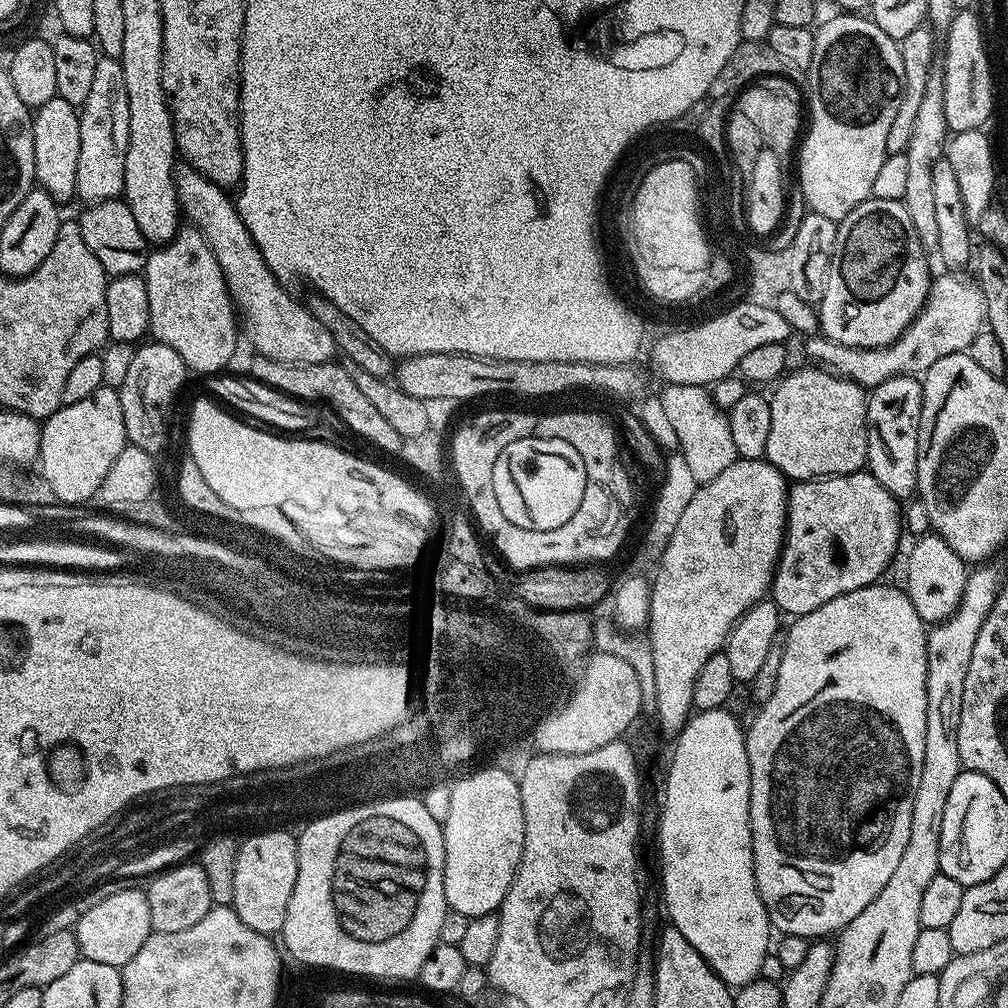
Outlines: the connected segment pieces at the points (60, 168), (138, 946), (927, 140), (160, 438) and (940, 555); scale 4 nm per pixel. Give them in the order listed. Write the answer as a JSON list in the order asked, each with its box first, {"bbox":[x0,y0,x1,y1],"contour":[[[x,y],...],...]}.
[{"bbox":[32,95,82,202],"contour":[[[58,95],[50,98],[50,102],[35,109],[32,129],[34,130],[36,184],[50,193],[58,202],[73,199],[76,196],[78,182],[78,150],[82,150],[80,113],[77,105],[66,102]]]},{"bbox":[74,887,153,969],"contour":[[[143,887],[120,888],[102,897],[97,904],[88,904],[75,924],[74,931],[83,959],[106,962],[106,966],[123,969],[124,964],[130,962],[138,950],[142,950],[142,942],[146,942],[146,938],[153,933],[147,891]]]},{"bbox":[902,71,950,250],"contour":[[[932,71],[926,78],[926,91],[922,93],[922,103],[914,118],[914,131],[906,152],[906,194],[902,201],[910,222],[914,222],[914,234],[925,250],[935,250],[938,246],[938,225],[936,223],[936,199],[934,198],[934,166],[945,155],[950,139],[944,105],[944,77],[939,71]]]},{"bbox":[118,342,190,451],"contour":[[[144,342],[136,350],[124,372],[124,381],[118,384],[128,444],[146,451],[162,451],[169,443],[168,403],[175,398],[176,391],[184,384],[184,379],[189,378],[190,371],[182,362],[178,350],[170,350],[170,346],[165,344]]]},{"bbox":[902,534,969,625],"contour":[[[925,534],[919,537],[915,543],[916,545],[908,552],[908,565],[904,568],[902,588],[907,592],[914,610],[918,610],[918,618],[922,618],[925,625],[940,624],[956,613],[956,608],[964,593],[964,583],[968,581],[969,569],[966,567],[966,561],[958,558],[958,554],[954,554],[954,550],[950,550],[950,546],[946,546],[946,542],[941,536]]]}]

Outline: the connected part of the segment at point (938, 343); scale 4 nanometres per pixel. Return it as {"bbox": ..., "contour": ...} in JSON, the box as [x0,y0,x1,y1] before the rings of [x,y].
{"bbox":[804,270,986,390],"contour":[[[948,270],[945,276],[936,276],[928,290],[928,297],[920,313],[910,322],[910,326],[894,343],[885,348],[851,348],[829,340],[823,334],[805,339],[804,352],[813,365],[832,372],[847,380],[853,380],[865,390],[877,388],[886,378],[895,376],[915,376],[928,372],[938,358],[946,354],[967,352],[970,342],[985,327],[986,302],[980,285],[971,275]]]}

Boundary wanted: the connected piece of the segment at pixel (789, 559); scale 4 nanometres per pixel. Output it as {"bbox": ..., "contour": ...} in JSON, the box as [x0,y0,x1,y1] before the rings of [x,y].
{"bbox":[770,470,902,618],"contour":[[[867,470],[851,472],[845,476],[825,476],[818,480],[801,480],[793,483],[788,493],[788,527],[784,533],[784,549],[780,551],[776,577],[772,579],[770,599],[775,602],[781,613],[788,615],[789,612],[789,617],[795,618],[802,614],[810,614],[810,610],[818,610],[818,606],[830,602],[830,598],[838,598],[842,594],[850,594],[854,590],[877,583],[883,577],[880,575],[887,570],[888,563],[896,556],[896,547],[900,544],[900,532],[902,533],[901,501],[897,500],[894,494],[890,494],[890,490],[886,490],[886,486],[882,486],[882,482],[878,482],[878,478],[874,478]]]}

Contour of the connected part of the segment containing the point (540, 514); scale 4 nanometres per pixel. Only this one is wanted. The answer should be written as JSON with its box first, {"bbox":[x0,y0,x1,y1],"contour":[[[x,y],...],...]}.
{"bbox":[496,439,586,528],"contour":[[[554,439],[523,440],[520,444],[511,444],[496,465],[496,493],[500,497],[500,505],[512,520],[525,527],[548,528],[549,525],[560,524],[562,516],[572,518],[582,501],[584,486],[586,470],[583,460],[567,442]]]}

